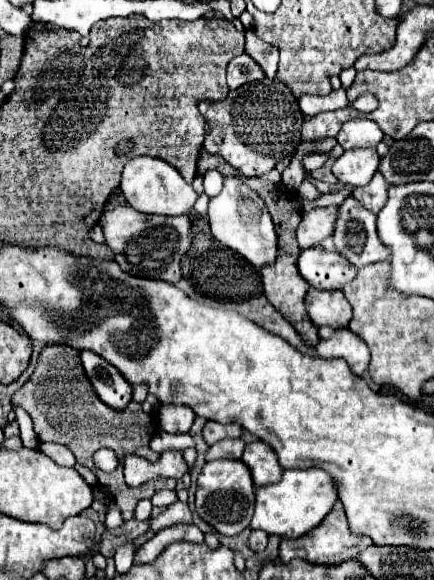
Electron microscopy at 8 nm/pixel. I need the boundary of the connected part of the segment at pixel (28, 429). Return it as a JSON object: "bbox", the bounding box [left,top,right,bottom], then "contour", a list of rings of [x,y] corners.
{"bbox":[16,407,38,447],"contour":[[[16,407],[16,421],[20,425],[20,439],[26,447],[38,447],[38,439],[36,439],[36,433],[34,433],[34,425],[32,425],[32,419],[24,413],[24,409]]]}

